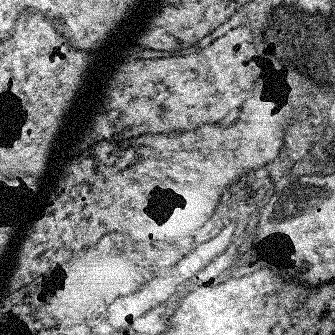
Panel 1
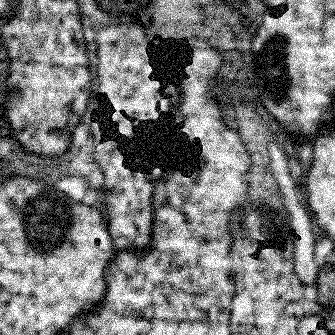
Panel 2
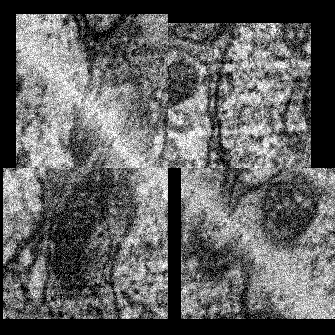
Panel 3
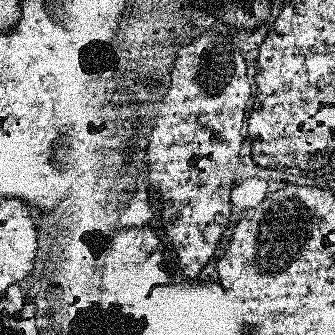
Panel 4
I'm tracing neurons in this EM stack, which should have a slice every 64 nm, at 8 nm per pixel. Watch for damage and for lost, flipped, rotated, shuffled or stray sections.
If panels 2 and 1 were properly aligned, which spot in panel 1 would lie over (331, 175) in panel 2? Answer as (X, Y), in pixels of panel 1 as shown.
(217, 306)

